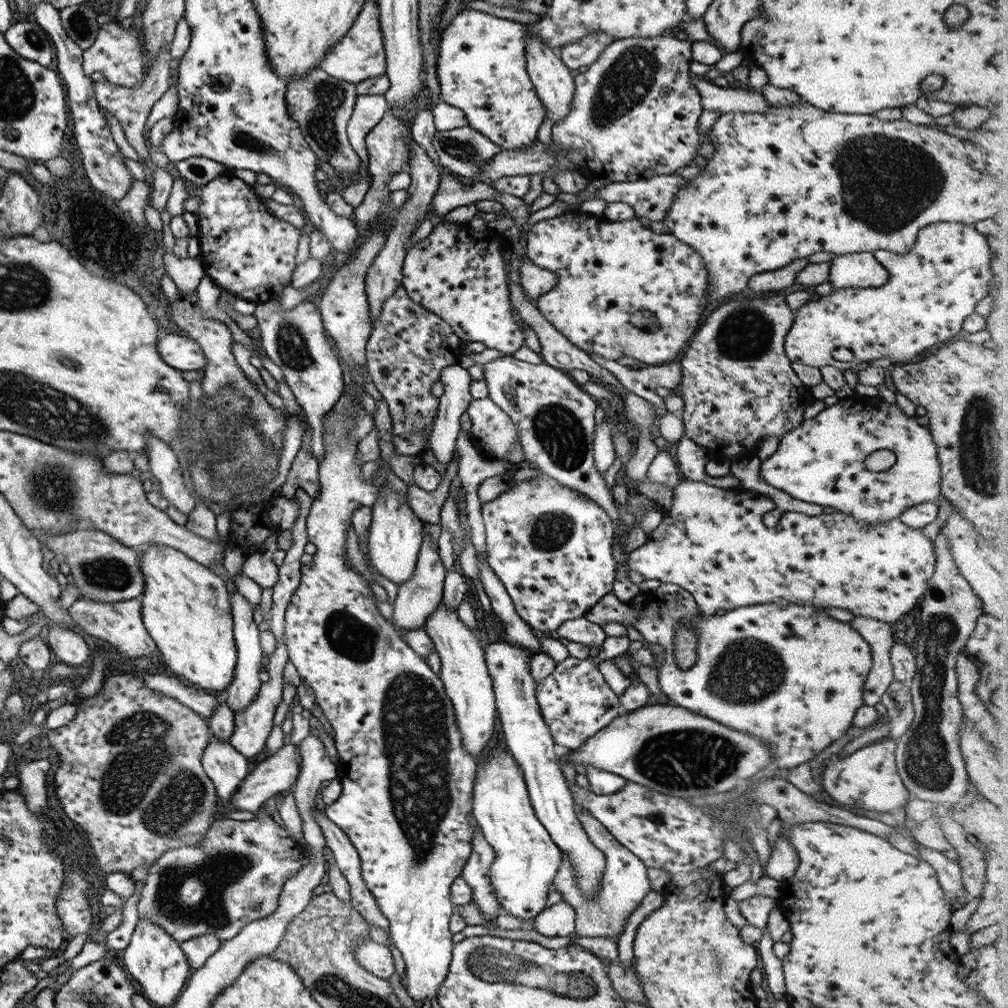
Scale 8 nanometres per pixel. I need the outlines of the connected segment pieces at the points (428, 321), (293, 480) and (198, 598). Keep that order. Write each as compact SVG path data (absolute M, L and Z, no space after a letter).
M401 285L385 300L380 315L371 324L372 329L365 344L365 368L371 376L373 386L386 403L392 421L390 441L393 443L394 452L407 456L420 455L422 446L427 442L424 430L431 426L438 408L438 400L429 393L429 388L437 382L443 368L459 364L462 344L451 332L447 322L411 300Z
M300 447L291 461L285 484L280 488L283 497L294 496L296 489L301 489L312 499L318 495L319 476L318 461L311 455L307 447Z
M165 545L139 548L138 563L144 582L139 596L141 620L157 648L157 658L176 676L220 695L231 682L236 661L229 583L179 549Z

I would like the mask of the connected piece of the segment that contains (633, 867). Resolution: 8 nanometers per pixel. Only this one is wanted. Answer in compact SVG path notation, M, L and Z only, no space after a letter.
M582 809L580 812L576 812L575 816L589 842L597 850L601 850L603 856L605 856L605 868L601 875L601 881L599 881L599 893L591 899L581 895L581 891L577 887L577 879L575 879L574 872L572 872L571 863L569 863L567 855L561 849L559 849L561 863L559 863L558 871L553 876L549 892L561 894L561 901L568 902L575 909L574 936L610 937L618 932L622 933L627 917L650 892L649 881L645 873L647 867L639 861L637 856L619 845L617 840L613 839L613 836L603 828L603 824L593 818L589 811Z

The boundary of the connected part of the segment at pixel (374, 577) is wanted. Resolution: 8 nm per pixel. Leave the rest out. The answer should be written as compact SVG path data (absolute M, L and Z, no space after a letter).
M349 523L345 530L345 546L343 551L345 563L365 580L374 581L383 587L388 597L387 602L392 604L398 589L397 585L377 572L371 572L368 566L366 566L367 559L365 558L365 554L359 550L358 546L358 537L355 534L352 523Z

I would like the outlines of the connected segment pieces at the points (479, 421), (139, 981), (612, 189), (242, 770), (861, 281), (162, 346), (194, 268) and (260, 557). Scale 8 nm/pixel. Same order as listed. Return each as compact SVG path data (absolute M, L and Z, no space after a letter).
M489 398L471 399L465 412L471 422L469 439L481 460L502 460L509 462L512 468L516 467L508 456L521 446L509 417Z
M139 919L134 926L129 942L121 952L124 970L135 980L137 991L157 1006L171 1006L185 986L187 960L180 950L178 942L173 940L158 924L150 920Z
M671 173L633 182L610 181L592 193L606 203L621 202L630 206L635 217L663 223L674 196L684 184L684 178Z
M211 736L203 749L200 763L213 783L219 802L227 802L247 776L247 758L239 754L227 741Z
M870 252L836 255L829 261L827 282L834 288L877 288L887 282L887 271Z
M175 334L160 335L157 338L157 354L163 363L181 371L203 370L205 357L197 343Z
M173 253L162 255L163 266L166 273L173 280L178 292L183 296L195 294L199 280L205 275L204 268L196 258L178 259Z
M277 535L267 536L258 551L248 555L242 564L242 574L251 578L261 589L272 588L277 580L278 567L271 560L272 553L278 549Z

